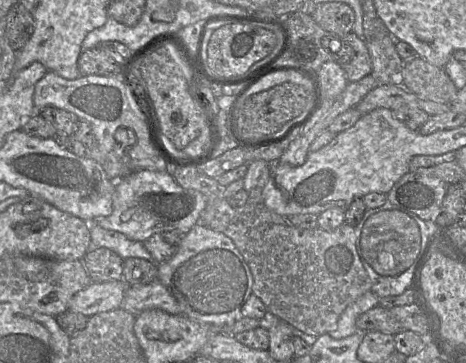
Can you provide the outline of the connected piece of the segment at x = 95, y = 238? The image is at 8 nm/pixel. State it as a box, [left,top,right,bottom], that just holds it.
[89,223,153,261]

